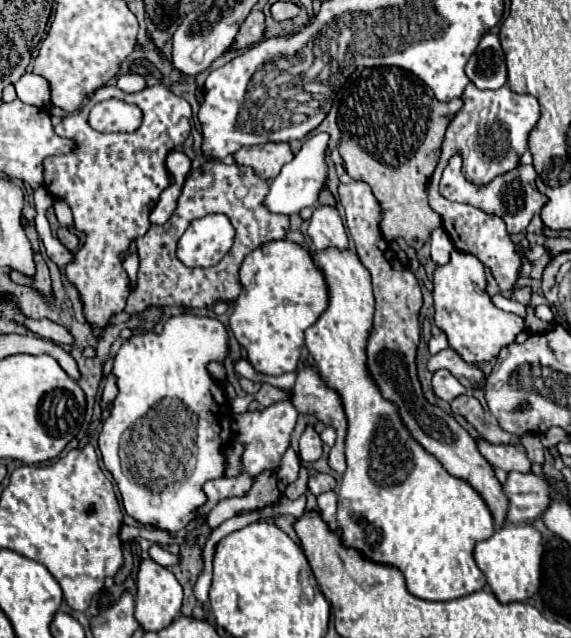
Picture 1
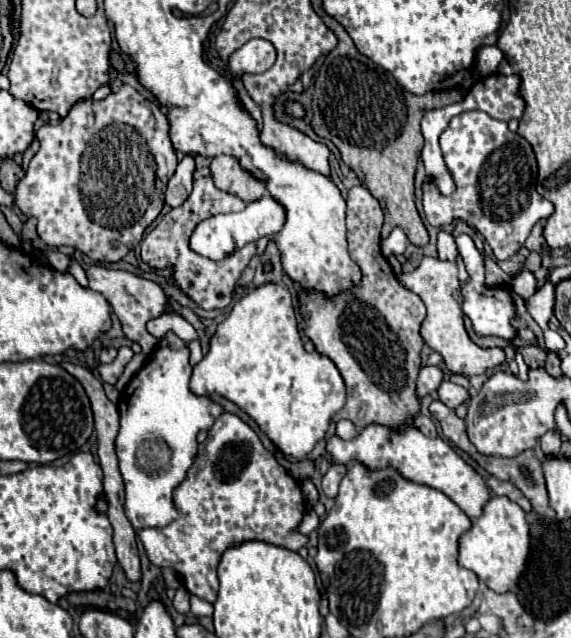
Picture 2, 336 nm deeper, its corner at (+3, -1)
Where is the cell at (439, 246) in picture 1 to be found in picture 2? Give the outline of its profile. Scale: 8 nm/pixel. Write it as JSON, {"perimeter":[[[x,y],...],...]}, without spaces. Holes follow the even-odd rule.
{"perimeter":[[[448,231],[438,233],[438,257],[442,261],[456,261],[456,257],[458,257],[454,237]]]}

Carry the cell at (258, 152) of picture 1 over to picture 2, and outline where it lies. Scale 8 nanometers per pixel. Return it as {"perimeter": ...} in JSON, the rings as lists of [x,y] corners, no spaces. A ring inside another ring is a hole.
{"perimeter":[[[218,155],[212,159],[212,177],[218,189],[234,193],[242,201],[256,201],[266,195],[266,181],[246,171],[232,155]]]}

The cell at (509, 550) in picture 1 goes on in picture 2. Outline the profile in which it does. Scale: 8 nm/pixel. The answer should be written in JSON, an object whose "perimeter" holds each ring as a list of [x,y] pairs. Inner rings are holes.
{"perimeter":[[[492,497],[480,519],[472,523],[472,529],[466,531],[460,539],[460,557],[458,563],[478,575],[492,591],[508,593],[524,573],[526,559],[530,551],[530,525],[526,513],[520,505],[508,497]]]}

